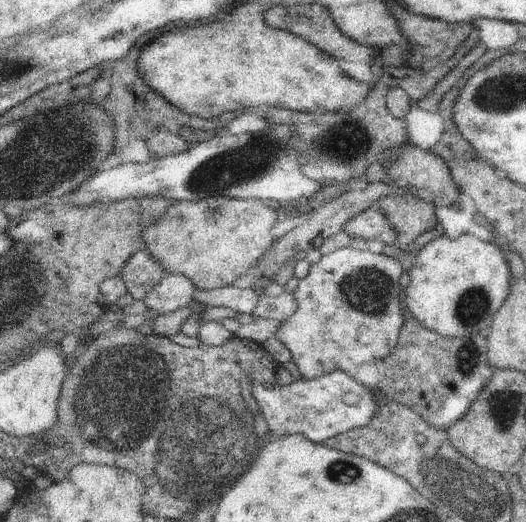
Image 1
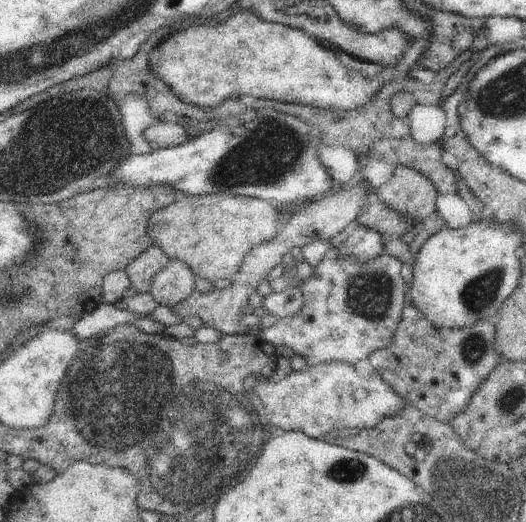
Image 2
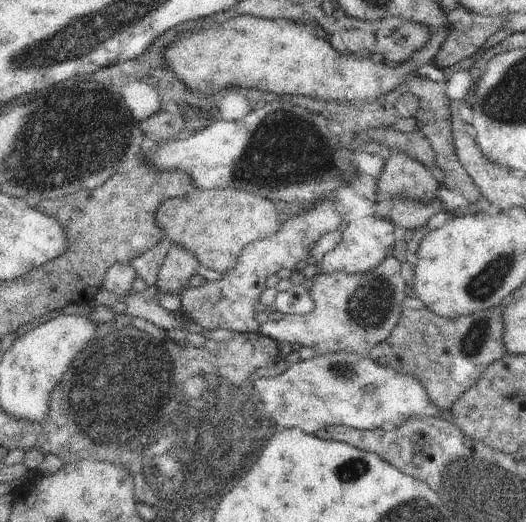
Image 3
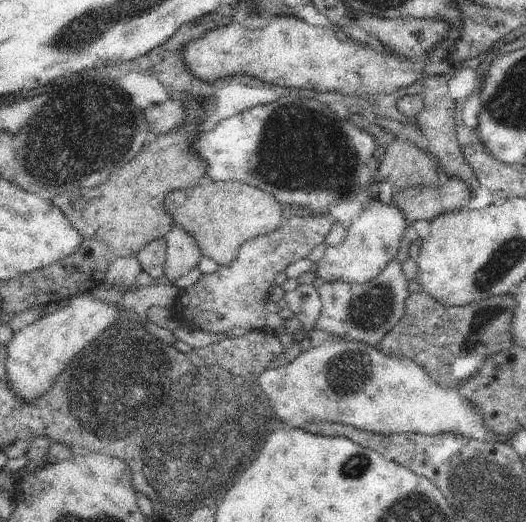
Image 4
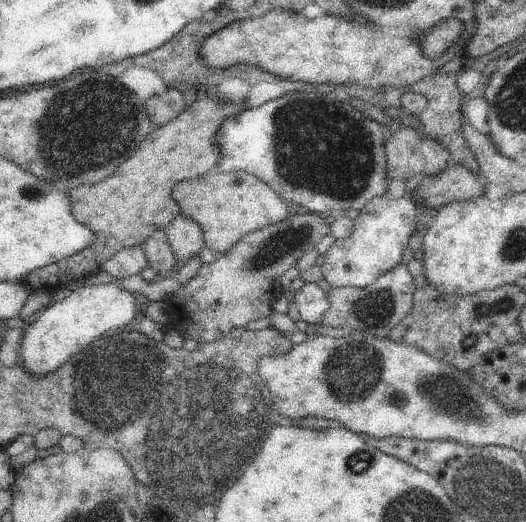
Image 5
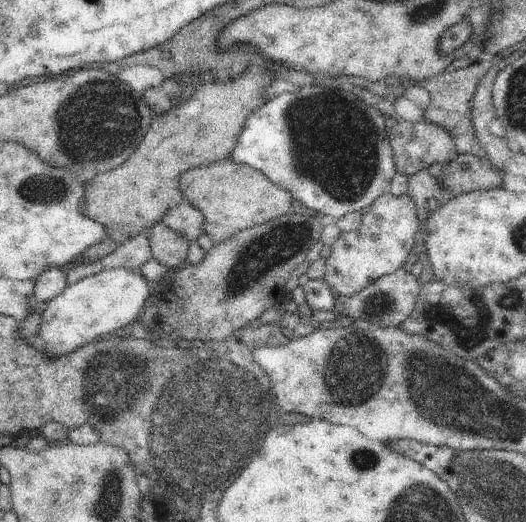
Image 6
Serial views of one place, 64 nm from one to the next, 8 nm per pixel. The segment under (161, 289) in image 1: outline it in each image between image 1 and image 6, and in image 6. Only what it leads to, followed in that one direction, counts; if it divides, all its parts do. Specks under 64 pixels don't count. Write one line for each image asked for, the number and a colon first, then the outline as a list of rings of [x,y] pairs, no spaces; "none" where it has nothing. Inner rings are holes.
2: [[[169,258],[167,266],[153,278],[153,286],[149,288],[149,292],[159,306],[173,308],[195,290],[195,278],[197,276],[187,262]]]
3: [[[169,242],[169,252],[163,260],[163,266],[157,272],[157,282],[153,288],[163,292],[177,292],[183,294],[185,282],[195,274],[195,268],[201,266],[197,256],[189,252],[183,244]]]
4: [[[175,226],[167,232],[167,260],[165,260],[165,274],[161,282],[173,284],[179,276],[187,274],[193,266],[197,266],[197,260],[201,258],[201,248],[193,234],[189,234],[183,226]]]
5: [[[179,212],[169,222],[165,232],[173,254],[177,256],[177,266],[173,268],[173,272],[179,272],[181,266],[189,260],[189,256],[197,254],[197,250],[203,246],[203,230],[193,218],[187,218]]]
6: [[[185,196],[179,200],[177,206],[171,206],[165,216],[163,224],[167,224],[171,230],[175,230],[179,236],[187,236],[189,244],[197,240],[199,234],[203,234],[203,212],[197,208],[197,204],[189,202]]]

